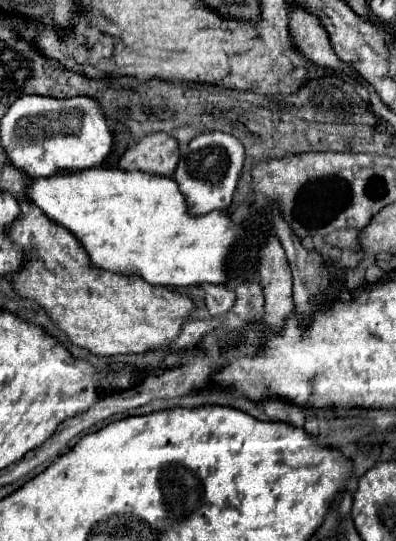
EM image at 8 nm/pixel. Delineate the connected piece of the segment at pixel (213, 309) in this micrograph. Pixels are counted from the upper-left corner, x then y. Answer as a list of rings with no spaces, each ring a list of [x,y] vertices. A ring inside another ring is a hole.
[[[201,283],[203,289],[203,301],[209,309],[209,315],[225,315],[233,303],[235,303],[235,291],[227,289],[225,285],[211,285],[211,283]]]

